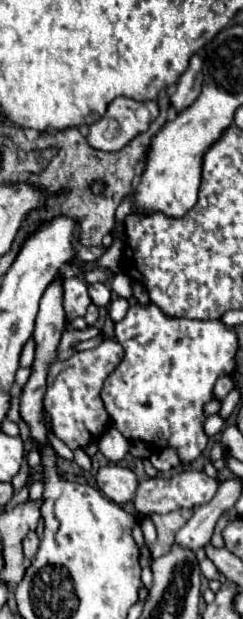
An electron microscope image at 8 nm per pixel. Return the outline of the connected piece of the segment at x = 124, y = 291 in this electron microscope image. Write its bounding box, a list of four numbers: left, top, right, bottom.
[111,273,133,299]

